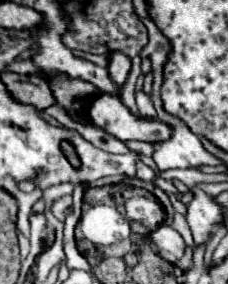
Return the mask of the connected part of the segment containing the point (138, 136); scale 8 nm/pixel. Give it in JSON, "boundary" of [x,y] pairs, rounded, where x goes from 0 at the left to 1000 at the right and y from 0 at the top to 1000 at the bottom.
{"boundary":[[[439,331],[404,352],[386,394],[386,423],[509,479],[535,500],[561,493],[632,493],[632,500],[711,500],[746,486],[754,451],[702,423],[632,415],[579,401],[509,331]]]}

